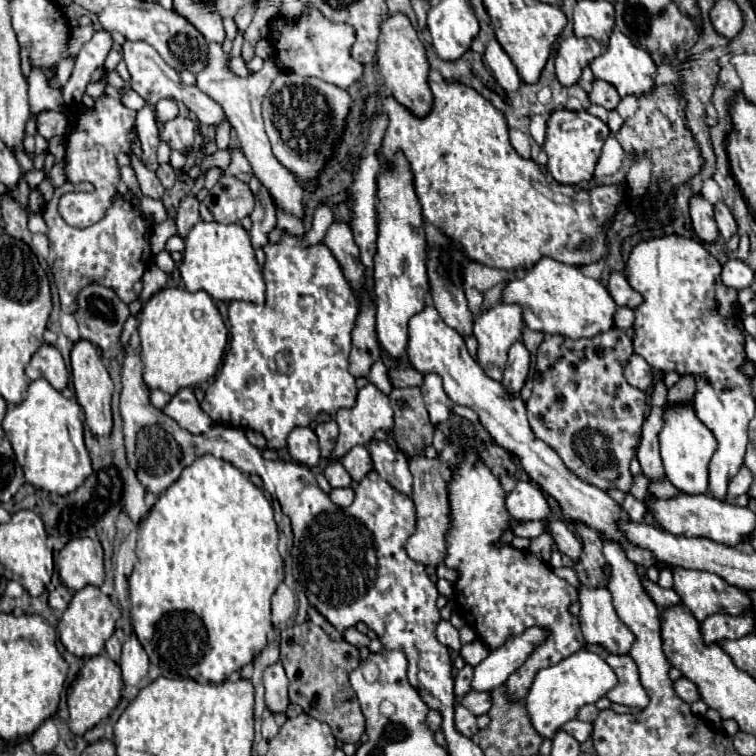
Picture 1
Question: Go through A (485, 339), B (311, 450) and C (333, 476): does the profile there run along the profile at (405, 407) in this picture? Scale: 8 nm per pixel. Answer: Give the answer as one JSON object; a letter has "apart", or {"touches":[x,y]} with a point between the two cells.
{"A":"apart","B":"apart","C":"apart"}

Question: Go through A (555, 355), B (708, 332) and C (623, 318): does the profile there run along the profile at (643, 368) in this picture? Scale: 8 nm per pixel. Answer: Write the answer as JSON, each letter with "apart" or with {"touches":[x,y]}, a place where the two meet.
{"A":{"touches":[626,378]},"B":{"touches":[646,361]},"C":"apart"}

